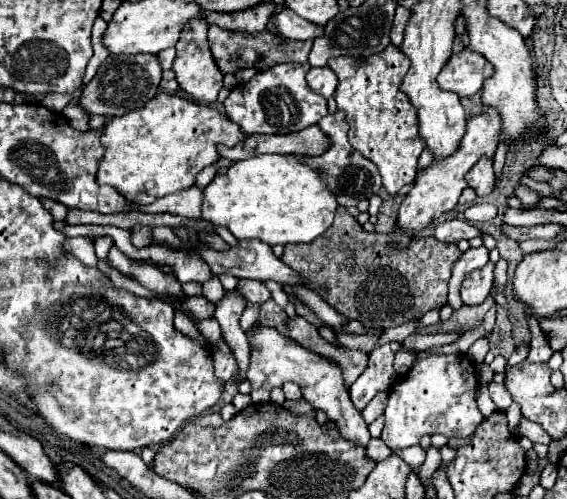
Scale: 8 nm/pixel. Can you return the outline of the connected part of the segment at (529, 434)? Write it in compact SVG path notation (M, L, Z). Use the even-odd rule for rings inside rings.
M524 416L520 418L520 422L518 422L518 426L516 426L516 432L518 432L518 436L526 436L526 438L530 438L532 442L550 444L550 436L546 434L546 430L540 428L540 424L530 422L530 420L524 418Z

